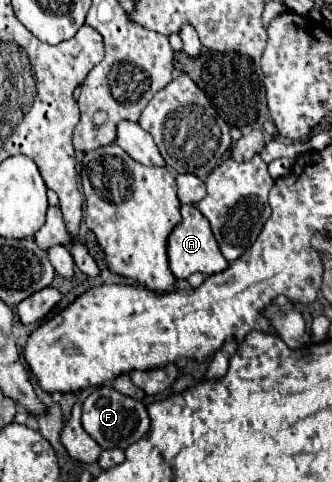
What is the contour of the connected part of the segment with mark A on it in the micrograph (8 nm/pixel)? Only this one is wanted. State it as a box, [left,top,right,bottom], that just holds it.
[169,205,229,279]

